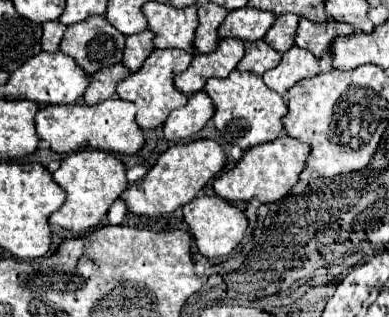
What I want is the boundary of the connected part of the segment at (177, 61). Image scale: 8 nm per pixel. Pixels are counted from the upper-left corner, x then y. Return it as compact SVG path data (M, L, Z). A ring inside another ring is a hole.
M155 49L143 63L143 67L137 73L131 73L129 77L125 77L123 81L117 83L117 95L123 101L131 101L135 103L135 121L141 129L153 129L157 125L163 125L163 121L167 119L167 115L179 107L183 107L183 103L187 103L187 97L183 93L179 93L173 85L173 77L181 71L187 69L187 65L191 63L193 55L187 51L179 51L179 49Z

